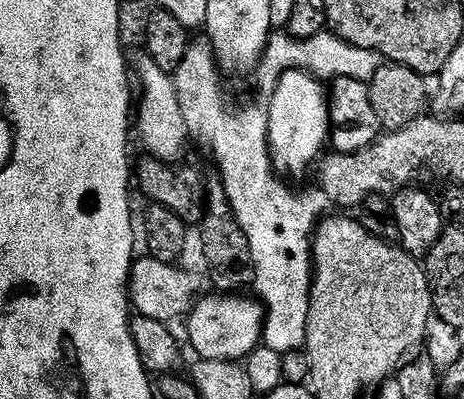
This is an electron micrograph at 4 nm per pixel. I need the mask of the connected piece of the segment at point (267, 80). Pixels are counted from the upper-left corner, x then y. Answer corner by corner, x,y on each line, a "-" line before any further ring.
275,31
267,40
267,49
257,62
259,74
256,75
255,81
261,88
271,91
289,71
301,69
323,83
330,83
337,77
370,83
373,75
377,75
377,71
384,63
384,58
377,51
354,46
330,31
305,39
295,38
288,31

